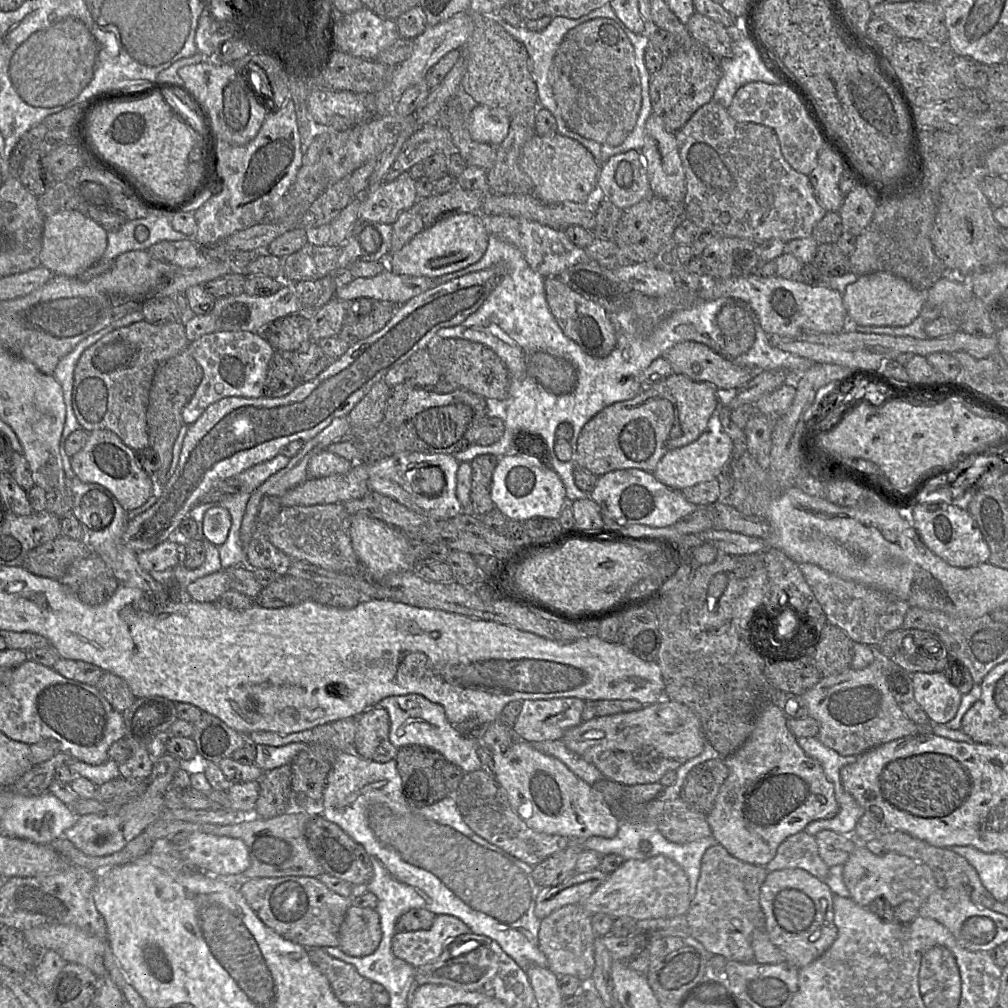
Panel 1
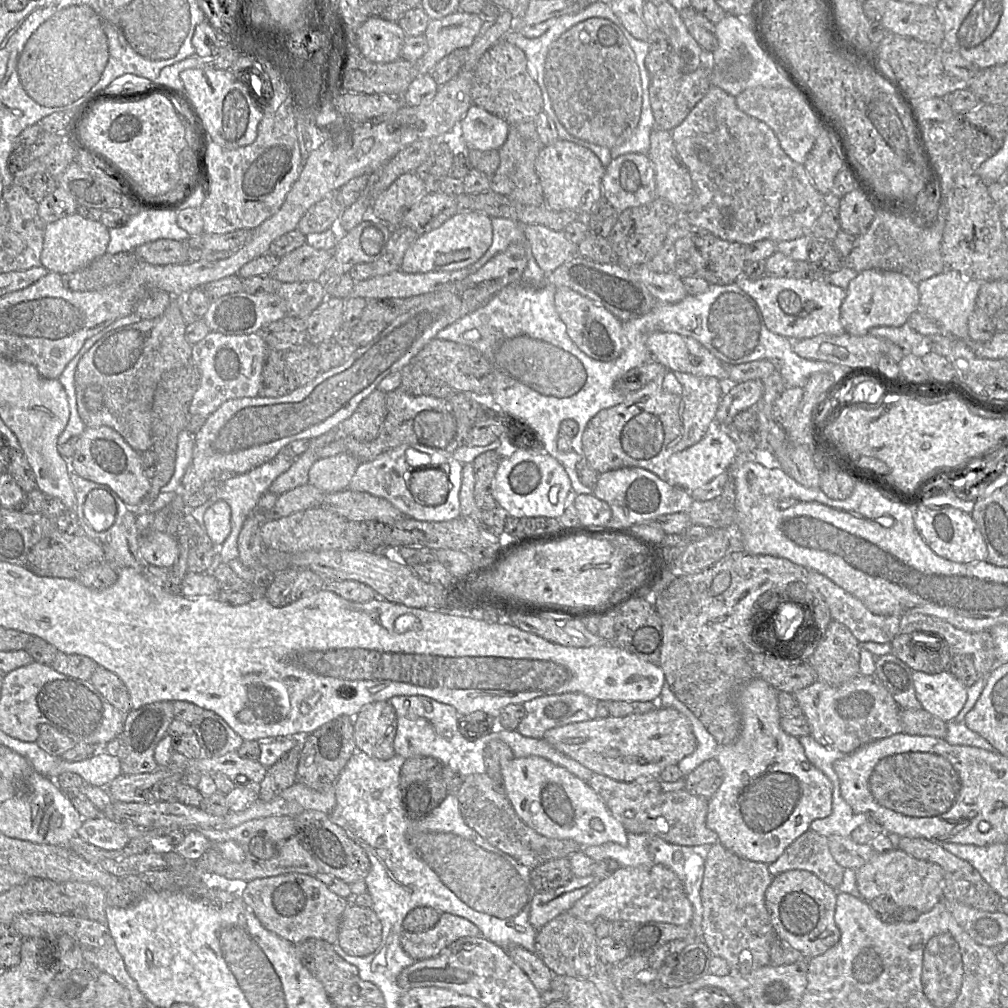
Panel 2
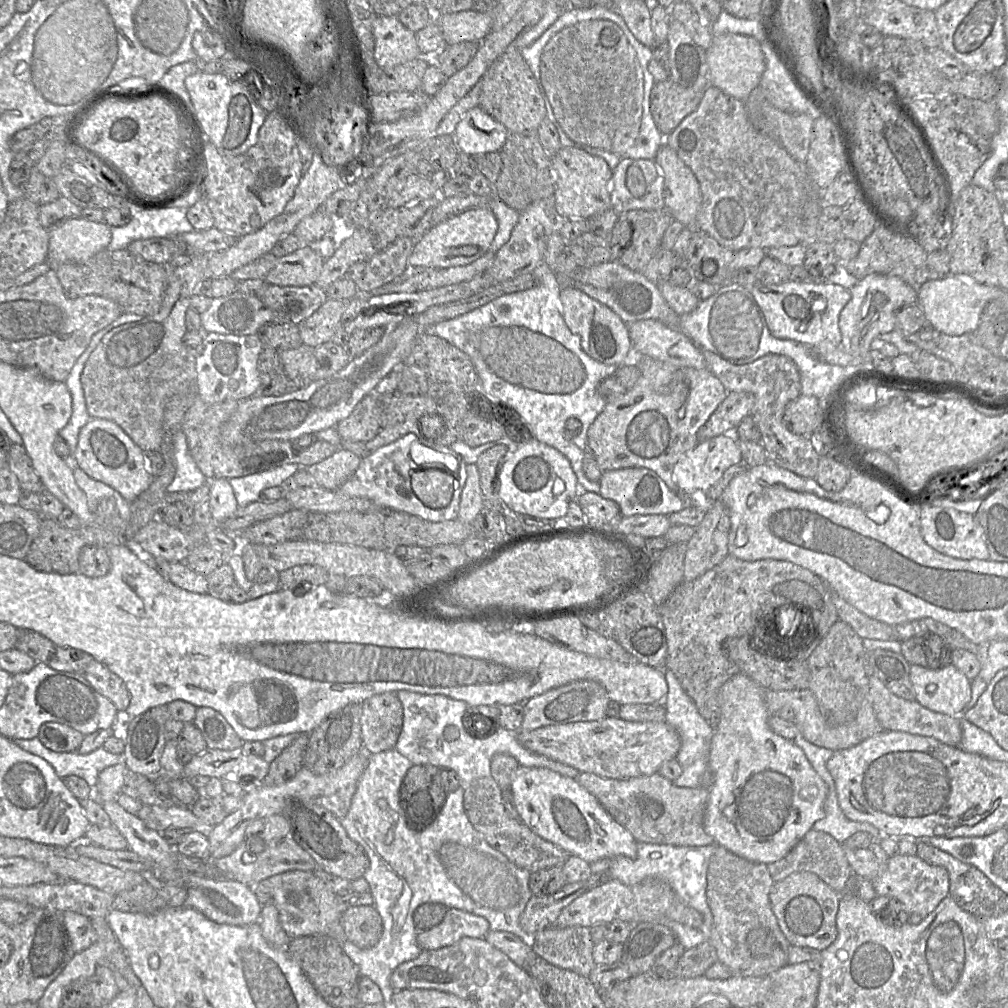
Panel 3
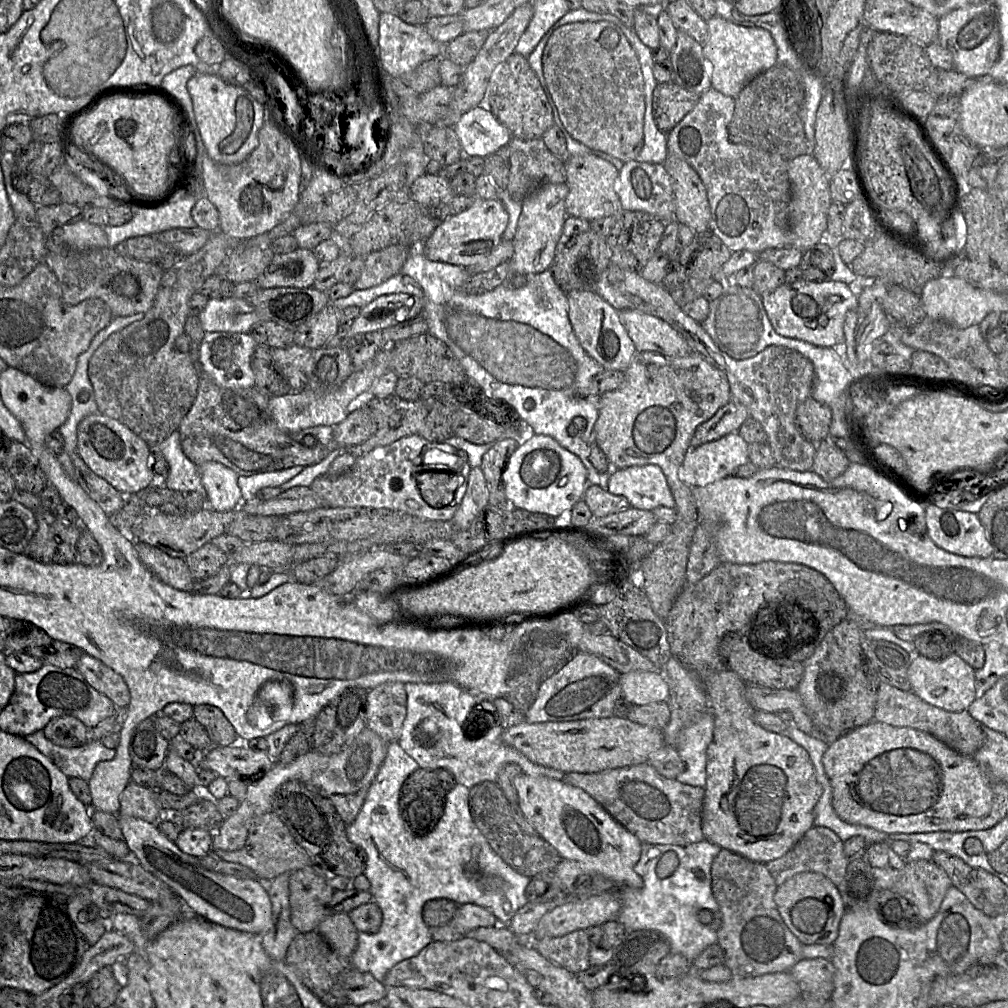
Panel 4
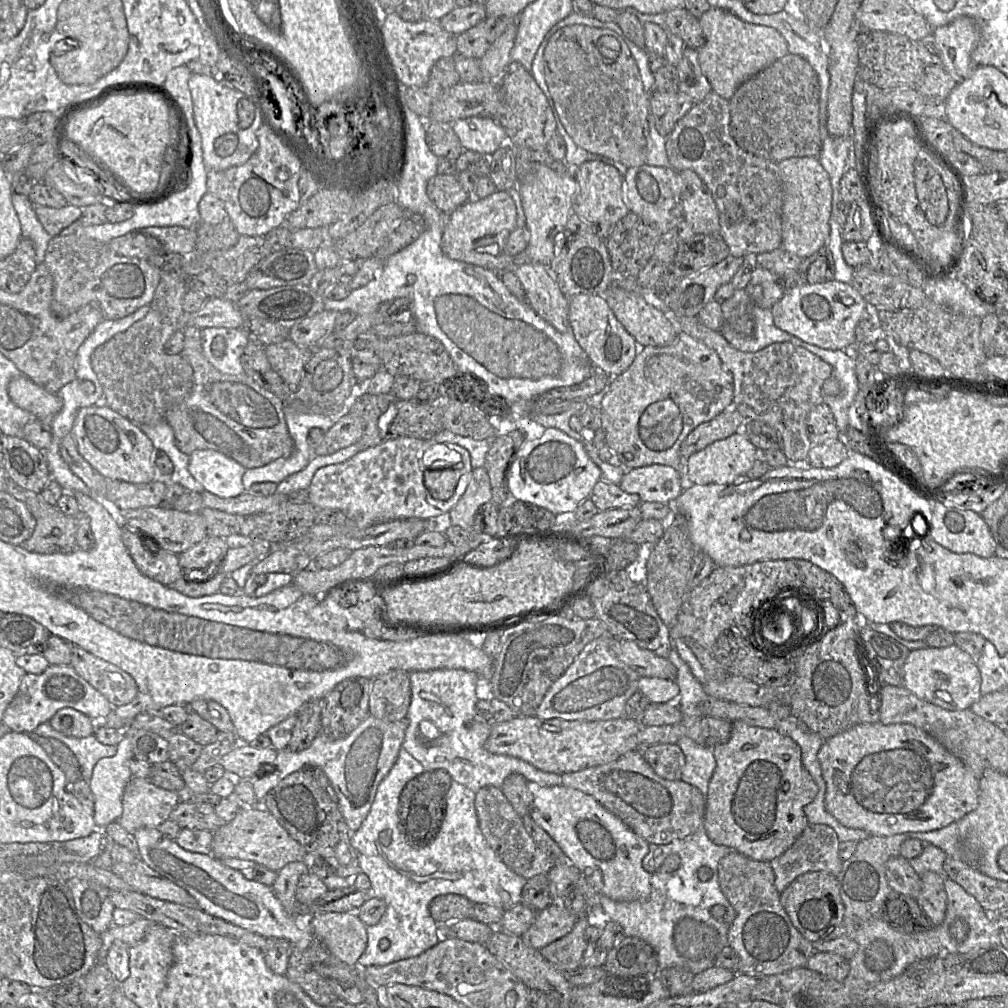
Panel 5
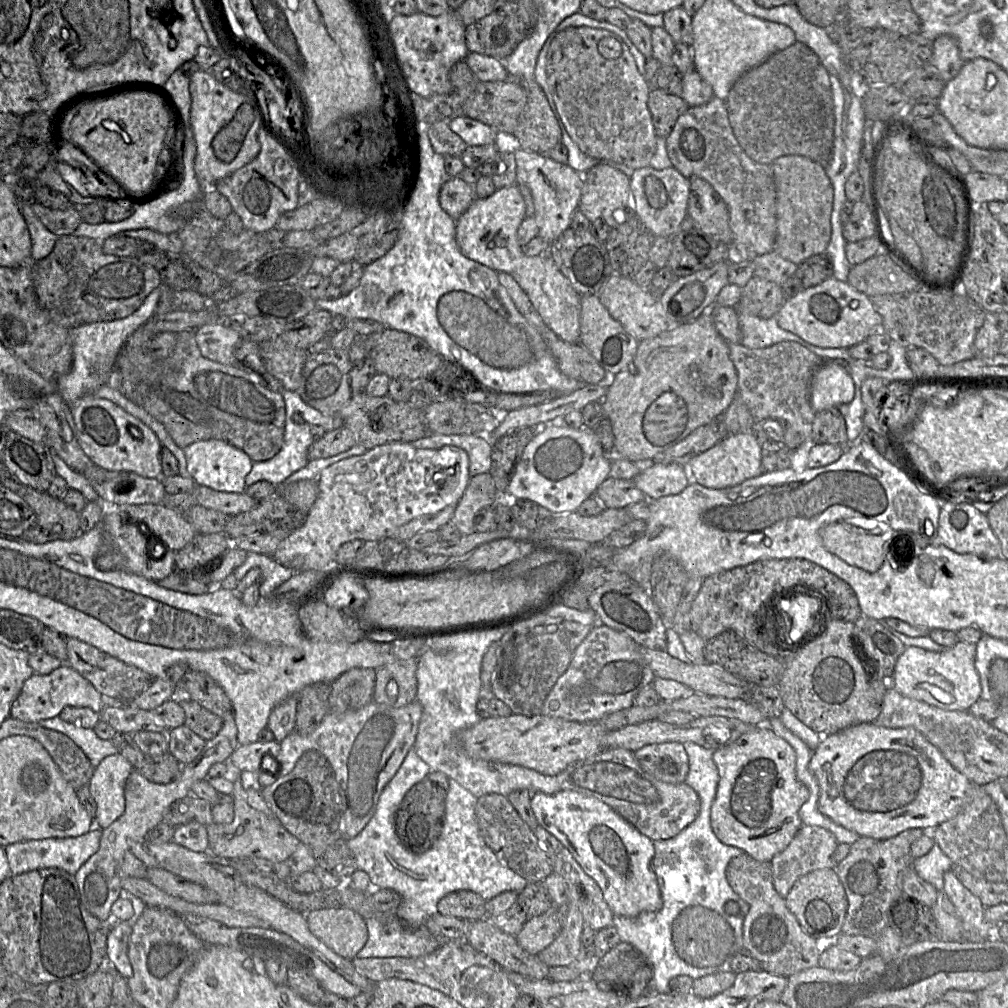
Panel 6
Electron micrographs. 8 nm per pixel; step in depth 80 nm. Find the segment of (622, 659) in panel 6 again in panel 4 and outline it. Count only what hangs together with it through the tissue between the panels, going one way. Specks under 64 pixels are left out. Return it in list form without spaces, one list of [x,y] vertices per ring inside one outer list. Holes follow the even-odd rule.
[[[578,652],[561,669],[545,679],[537,697],[524,713],[528,723],[566,722],[613,716],[616,701],[621,698],[620,673],[592,654]]]

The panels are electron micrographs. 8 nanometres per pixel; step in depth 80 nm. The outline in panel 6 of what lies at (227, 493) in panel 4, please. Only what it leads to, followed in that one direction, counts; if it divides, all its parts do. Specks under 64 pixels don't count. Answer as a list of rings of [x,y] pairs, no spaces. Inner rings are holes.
[[[221,440],[198,441],[183,450],[187,460],[187,470],[196,485],[223,492],[245,491],[245,479],[254,462],[244,451]]]

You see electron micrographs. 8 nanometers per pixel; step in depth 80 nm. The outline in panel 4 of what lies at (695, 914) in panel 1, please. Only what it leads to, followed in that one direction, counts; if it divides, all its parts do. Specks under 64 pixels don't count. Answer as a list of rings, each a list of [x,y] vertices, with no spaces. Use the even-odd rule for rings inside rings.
[[[724,848],[712,862],[711,890],[722,916],[717,944],[724,950],[723,965],[730,969],[733,978],[789,971],[804,959],[803,944],[789,930],[777,909],[774,901],[777,887],[765,863],[750,861]]]

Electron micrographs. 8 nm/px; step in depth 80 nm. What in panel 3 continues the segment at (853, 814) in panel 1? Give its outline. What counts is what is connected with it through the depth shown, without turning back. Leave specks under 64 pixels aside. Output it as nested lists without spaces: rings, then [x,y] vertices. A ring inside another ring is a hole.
[[[835,786],[834,788],[828,789],[824,809],[825,816],[816,821],[812,829],[831,835],[841,844],[843,844],[852,834],[859,831],[871,834],[874,840],[885,837],[885,835],[872,824],[850,820],[843,814],[838,803]]]

